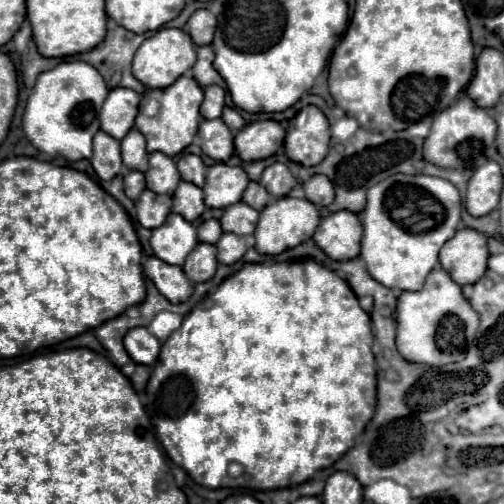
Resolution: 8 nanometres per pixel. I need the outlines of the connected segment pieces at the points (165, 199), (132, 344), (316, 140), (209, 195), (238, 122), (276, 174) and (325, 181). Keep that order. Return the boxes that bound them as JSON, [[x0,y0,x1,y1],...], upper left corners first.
[[136,191,172,229],[124,327,162,365],[284,105,330,167],[206,163,250,209],[222,107,244,133],[260,163,296,197],[304,175,334,207]]

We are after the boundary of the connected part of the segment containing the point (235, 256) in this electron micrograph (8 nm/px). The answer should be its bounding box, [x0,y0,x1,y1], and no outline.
[216,233,246,265]

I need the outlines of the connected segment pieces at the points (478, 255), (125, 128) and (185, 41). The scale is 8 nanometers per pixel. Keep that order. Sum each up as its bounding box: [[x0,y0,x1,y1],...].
[[440,229,488,285],[100,87,140,141],[132,29,196,89]]

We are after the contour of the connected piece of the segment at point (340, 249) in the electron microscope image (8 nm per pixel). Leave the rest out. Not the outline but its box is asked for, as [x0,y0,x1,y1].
[314,211,362,261]

